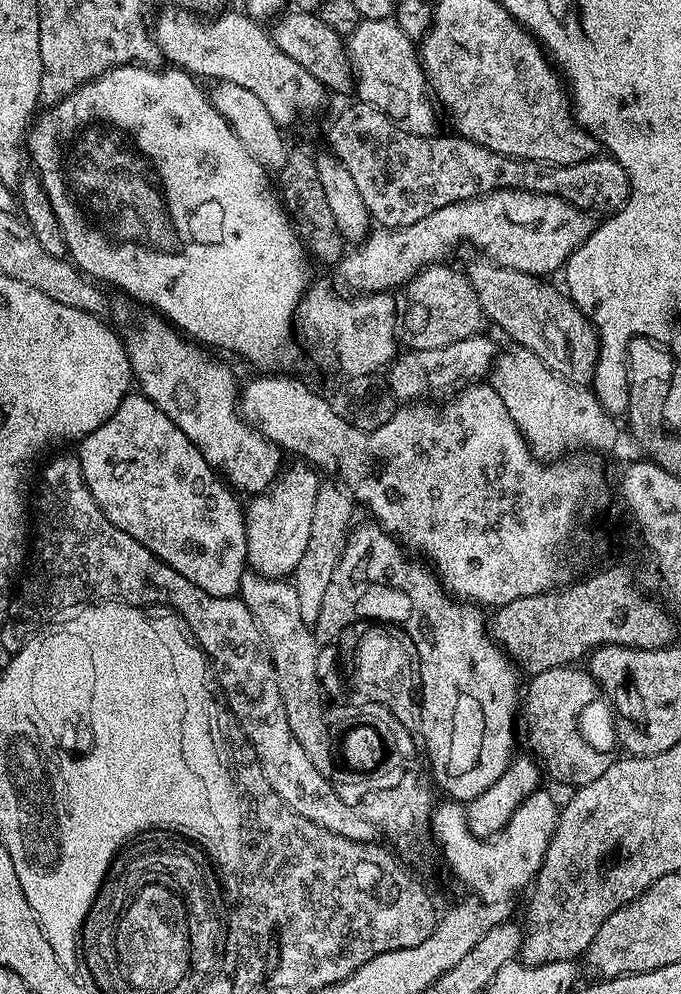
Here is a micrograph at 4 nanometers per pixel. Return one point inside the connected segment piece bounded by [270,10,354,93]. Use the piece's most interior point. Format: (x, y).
(302, 36)

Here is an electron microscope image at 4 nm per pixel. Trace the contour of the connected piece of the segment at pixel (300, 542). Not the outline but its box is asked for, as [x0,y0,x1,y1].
[244,462,322,580]

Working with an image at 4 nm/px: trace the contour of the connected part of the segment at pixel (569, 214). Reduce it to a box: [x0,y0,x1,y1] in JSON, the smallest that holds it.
[334,188,597,294]

